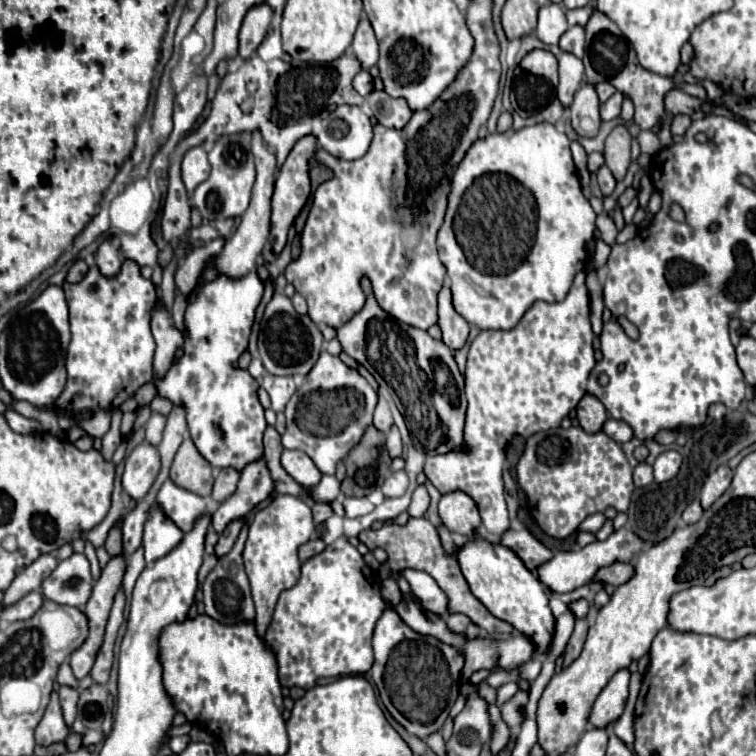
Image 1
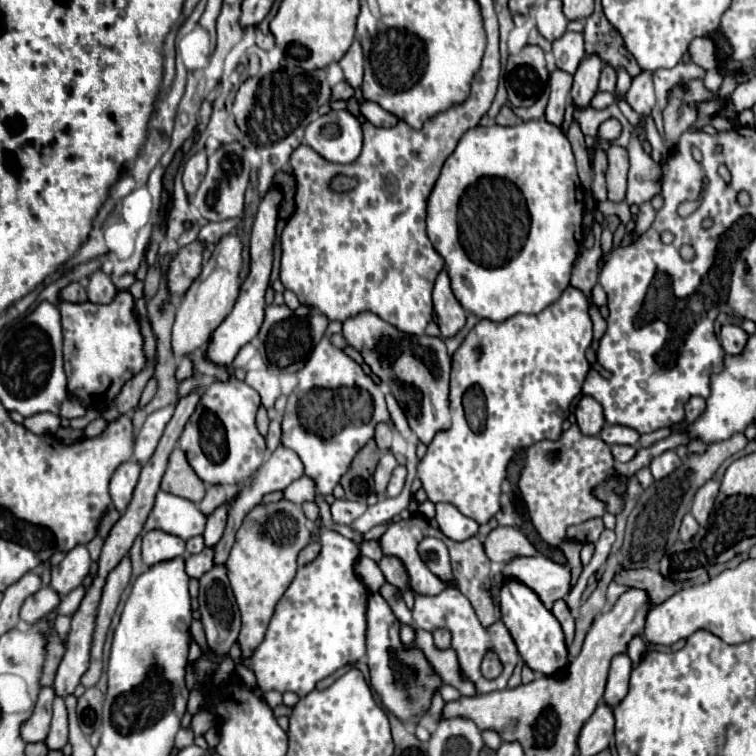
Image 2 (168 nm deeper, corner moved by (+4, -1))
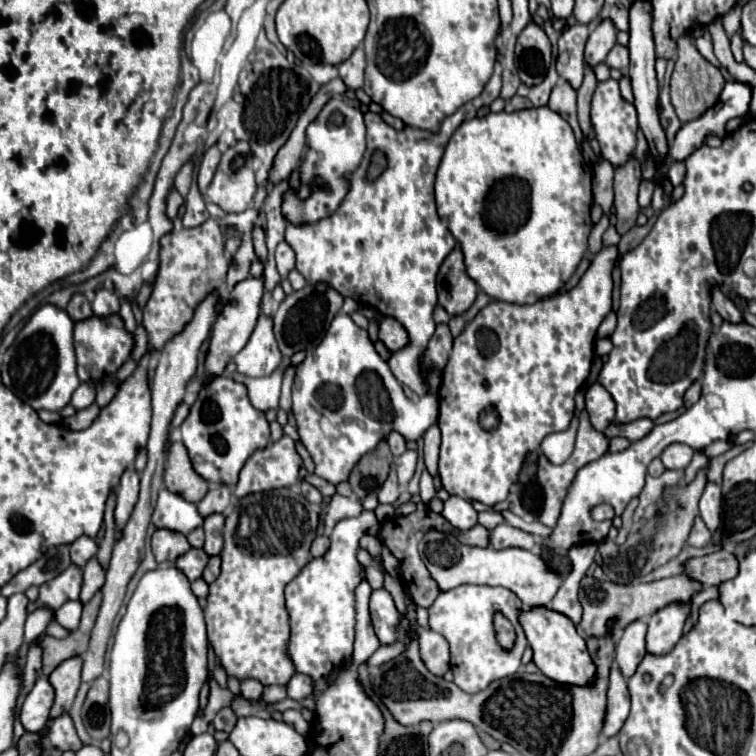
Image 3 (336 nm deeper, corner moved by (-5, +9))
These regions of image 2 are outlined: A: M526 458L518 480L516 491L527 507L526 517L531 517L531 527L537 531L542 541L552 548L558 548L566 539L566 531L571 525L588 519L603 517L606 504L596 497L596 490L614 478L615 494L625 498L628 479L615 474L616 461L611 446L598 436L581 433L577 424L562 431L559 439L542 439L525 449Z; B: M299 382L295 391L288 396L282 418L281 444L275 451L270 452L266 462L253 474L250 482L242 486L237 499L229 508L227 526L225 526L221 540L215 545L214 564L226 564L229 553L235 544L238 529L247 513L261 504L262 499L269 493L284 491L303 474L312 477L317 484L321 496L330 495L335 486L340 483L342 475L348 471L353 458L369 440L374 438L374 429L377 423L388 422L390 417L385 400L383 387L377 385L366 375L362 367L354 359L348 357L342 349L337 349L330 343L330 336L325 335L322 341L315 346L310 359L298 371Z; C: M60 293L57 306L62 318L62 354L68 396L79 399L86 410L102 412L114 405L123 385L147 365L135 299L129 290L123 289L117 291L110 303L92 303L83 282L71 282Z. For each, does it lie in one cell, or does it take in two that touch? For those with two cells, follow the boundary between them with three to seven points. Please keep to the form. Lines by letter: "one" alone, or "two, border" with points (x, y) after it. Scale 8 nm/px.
A: one
B: two, border (281, 444), (290, 448), (299, 457), (304, 473)
C: two, border (60, 300), (71, 302), (87, 300)

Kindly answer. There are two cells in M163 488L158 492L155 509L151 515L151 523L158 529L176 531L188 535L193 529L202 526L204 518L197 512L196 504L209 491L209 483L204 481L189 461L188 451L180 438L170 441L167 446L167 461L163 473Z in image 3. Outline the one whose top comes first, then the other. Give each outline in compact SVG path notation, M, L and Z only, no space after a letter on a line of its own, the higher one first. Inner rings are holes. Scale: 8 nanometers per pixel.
M180 438L170 441L167 446L167 461L163 473L163 486L170 493L180 495L189 503L199 503L209 491L209 483L204 481L189 461L188 451Z
M163 487L158 492L151 523L158 529L168 529L186 536L193 529L202 526L204 518L197 512L196 504L189 503Z

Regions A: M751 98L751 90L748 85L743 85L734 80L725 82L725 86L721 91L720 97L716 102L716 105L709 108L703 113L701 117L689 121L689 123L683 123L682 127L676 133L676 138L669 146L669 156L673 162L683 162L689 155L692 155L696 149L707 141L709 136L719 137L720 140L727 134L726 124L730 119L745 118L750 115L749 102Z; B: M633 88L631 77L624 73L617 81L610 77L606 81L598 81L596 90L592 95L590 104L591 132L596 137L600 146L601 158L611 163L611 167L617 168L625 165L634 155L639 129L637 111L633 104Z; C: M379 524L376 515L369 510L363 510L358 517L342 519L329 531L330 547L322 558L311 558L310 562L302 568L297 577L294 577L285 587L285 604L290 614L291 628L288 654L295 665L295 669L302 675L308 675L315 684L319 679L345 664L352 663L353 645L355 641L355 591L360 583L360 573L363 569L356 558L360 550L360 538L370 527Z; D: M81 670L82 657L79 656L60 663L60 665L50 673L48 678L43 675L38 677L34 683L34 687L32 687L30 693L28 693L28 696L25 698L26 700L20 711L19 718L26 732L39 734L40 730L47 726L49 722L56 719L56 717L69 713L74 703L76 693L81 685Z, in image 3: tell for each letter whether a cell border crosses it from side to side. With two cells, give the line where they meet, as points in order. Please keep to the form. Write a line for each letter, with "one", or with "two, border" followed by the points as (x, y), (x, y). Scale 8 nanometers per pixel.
A: one
B: two, border (619, 81), (618, 86), (621, 95), (626, 100), (632, 102)
C: one
D: two, border (47, 678), (54, 694), (49, 708), (49, 721)

